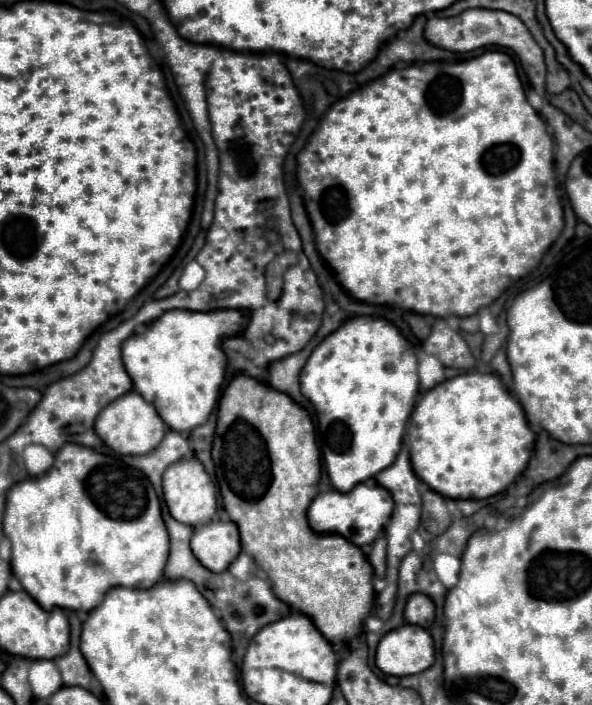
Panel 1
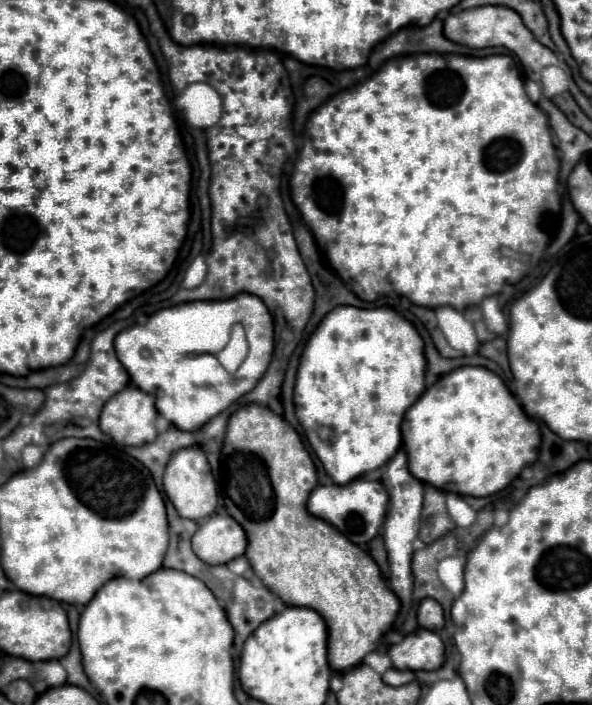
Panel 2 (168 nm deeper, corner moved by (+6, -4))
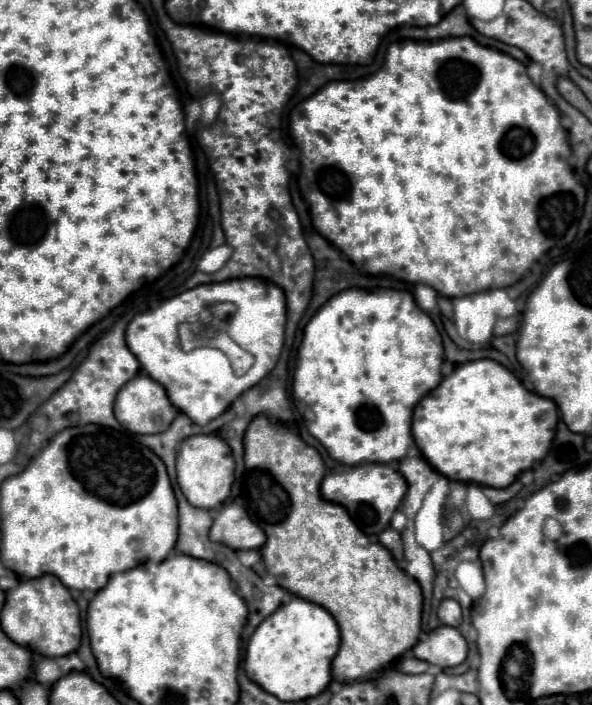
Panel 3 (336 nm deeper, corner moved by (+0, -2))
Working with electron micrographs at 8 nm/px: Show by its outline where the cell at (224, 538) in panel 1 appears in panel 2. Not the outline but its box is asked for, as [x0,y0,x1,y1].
[192,515,246,565]

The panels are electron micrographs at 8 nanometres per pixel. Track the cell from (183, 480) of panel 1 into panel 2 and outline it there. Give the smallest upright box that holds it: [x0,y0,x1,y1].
[164,447,216,521]

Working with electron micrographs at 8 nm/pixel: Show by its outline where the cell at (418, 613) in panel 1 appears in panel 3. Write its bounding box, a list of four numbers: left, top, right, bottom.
[438,599,462,627]

